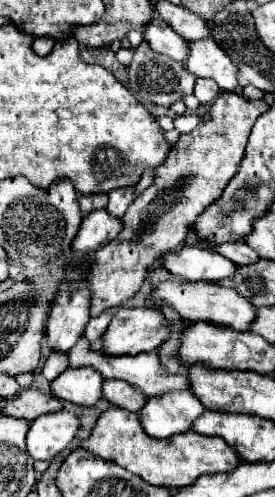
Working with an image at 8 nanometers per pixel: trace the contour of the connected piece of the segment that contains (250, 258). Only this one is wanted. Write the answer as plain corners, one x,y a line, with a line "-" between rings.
225,242
225,244
215,244
211,246
213,252
229,258
231,262
235,262
237,266
247,266
247,264
255,264
257,262
257,254
255,250
251,250
249,246
245,246
243,242

